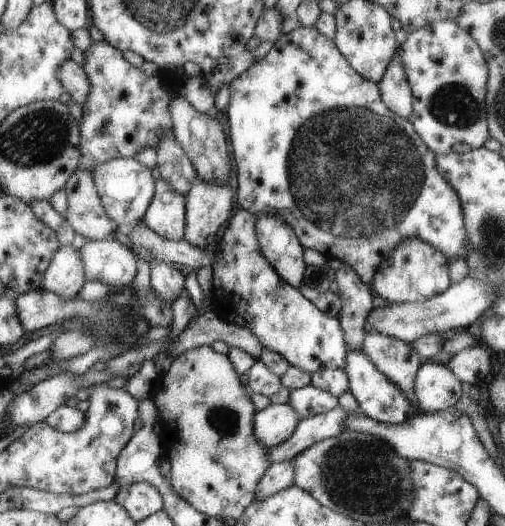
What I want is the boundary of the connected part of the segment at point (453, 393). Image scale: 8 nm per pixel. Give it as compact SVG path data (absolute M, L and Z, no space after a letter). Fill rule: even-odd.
M426 359L414 375L414 398L418 413L442 411L458 402L465 386L450 368L444 364L434 364Z

